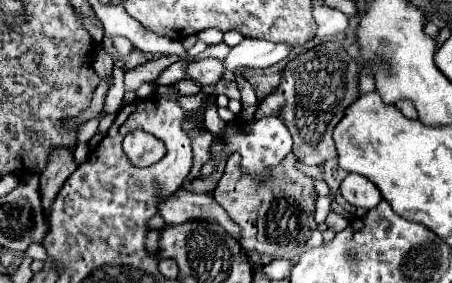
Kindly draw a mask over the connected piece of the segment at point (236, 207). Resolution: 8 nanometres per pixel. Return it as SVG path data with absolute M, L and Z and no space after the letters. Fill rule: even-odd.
M232 154L226 162L224 176L214 190L214 198L224 206L230 218L242 226L242 244L252 260L256 264L268 264L274 258L294 258L304 252L306 240L318 228L312 192L314 178L298 168L298 158L294 158L294 154L288 154L282 164L272 170L272 178L262 186L250 184L248 178L240 174L240 156Z

